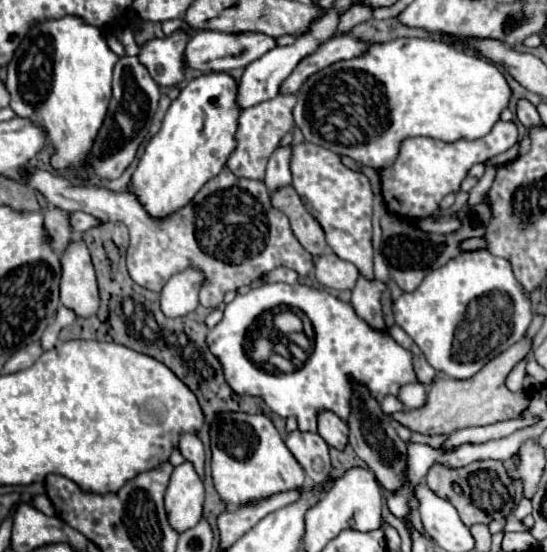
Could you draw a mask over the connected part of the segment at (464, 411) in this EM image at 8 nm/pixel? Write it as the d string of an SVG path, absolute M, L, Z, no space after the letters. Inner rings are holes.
M521 339L519 343L515 343L515 347L509 347L507 351L499 353L479 373L475 373L469 379L441 377L439 381L431 385L427 393L427 403L423 407L409 409L403 413L393 413L389 415L389 419L423 435L451 435L465 427L481 427L481 425L493 425L499 421L515 419L517 403L519 403L519 415L521 415L529 405L529 397L525 393L511 393L505 387L505 377L525 357L525 353L529 351L529 345L531 343L527 339Z

